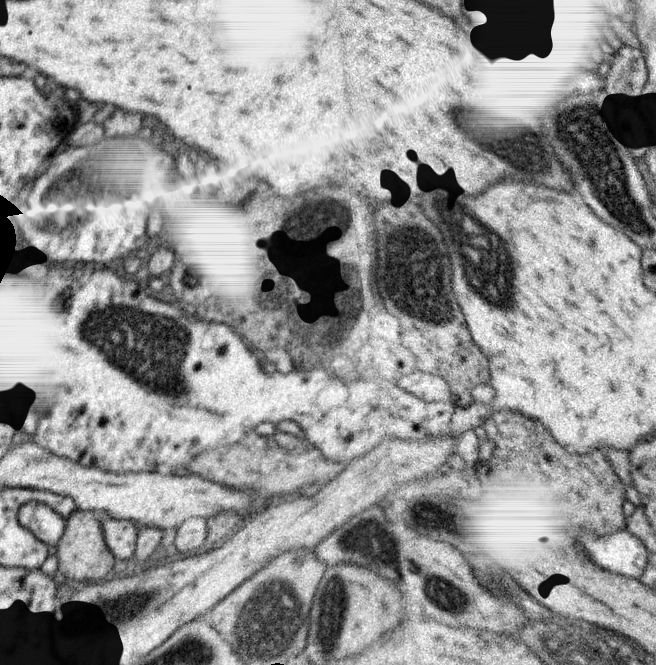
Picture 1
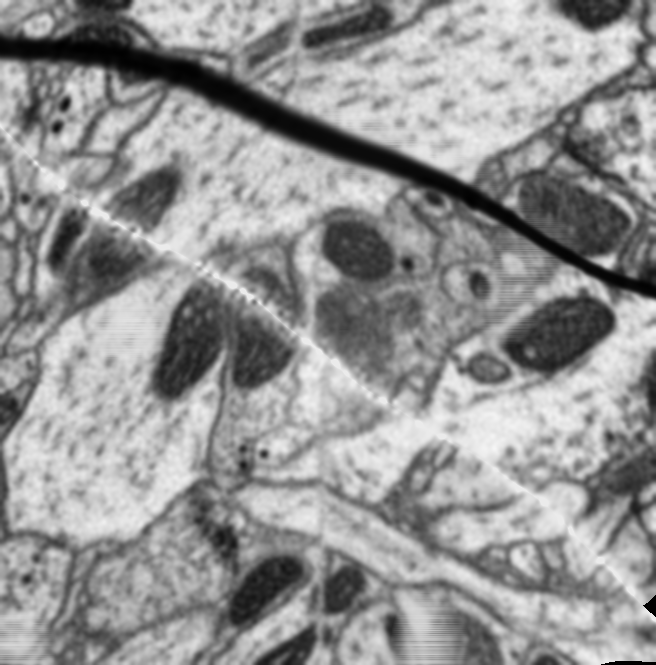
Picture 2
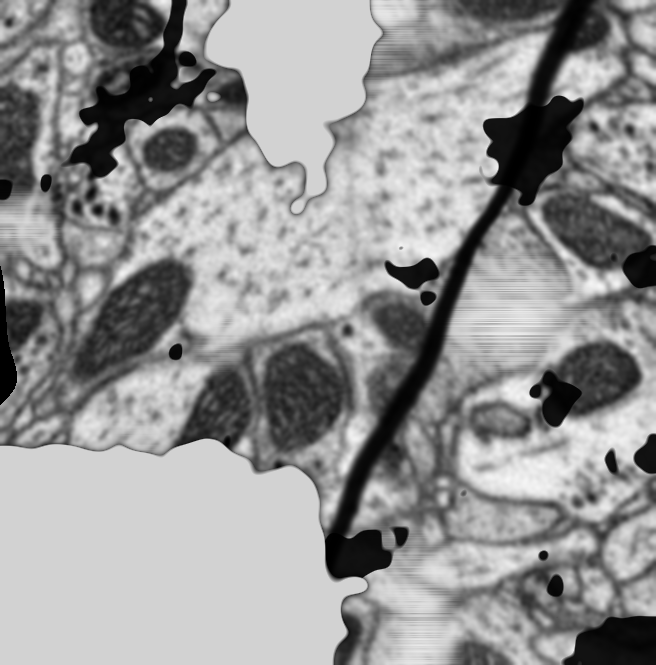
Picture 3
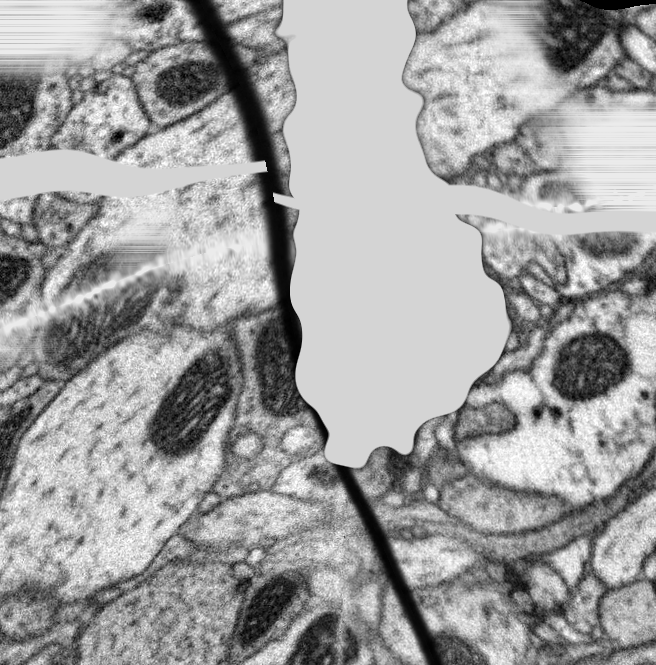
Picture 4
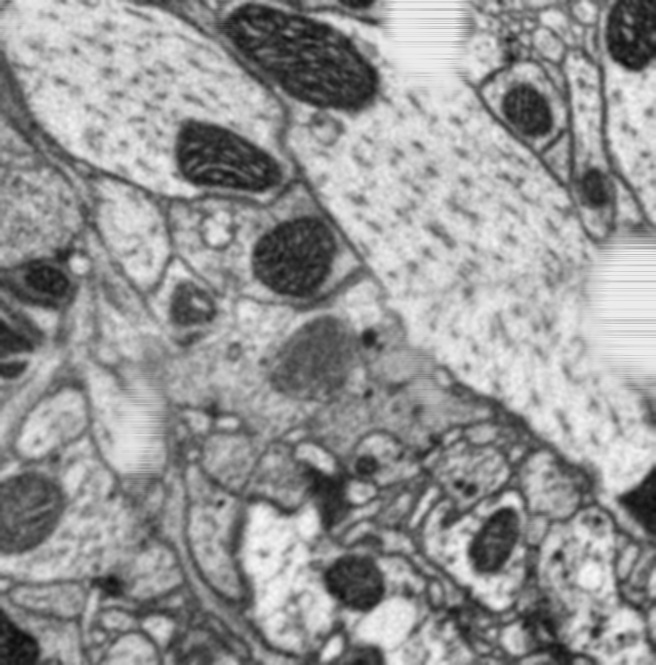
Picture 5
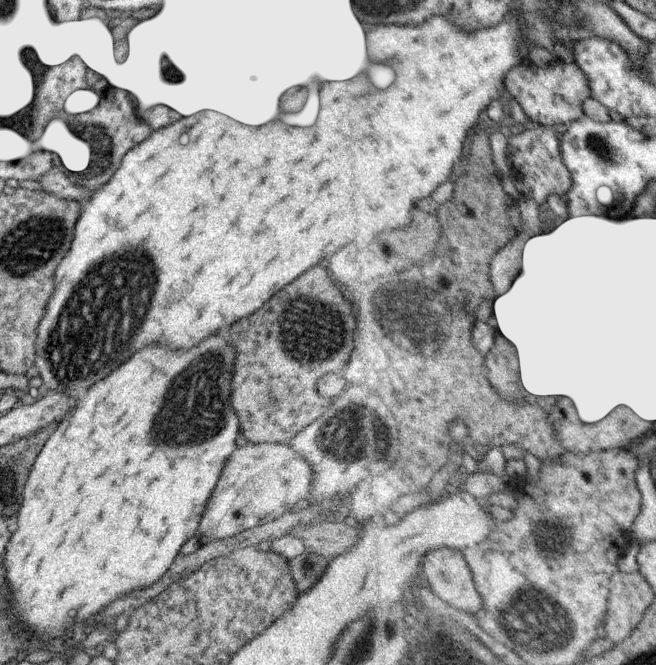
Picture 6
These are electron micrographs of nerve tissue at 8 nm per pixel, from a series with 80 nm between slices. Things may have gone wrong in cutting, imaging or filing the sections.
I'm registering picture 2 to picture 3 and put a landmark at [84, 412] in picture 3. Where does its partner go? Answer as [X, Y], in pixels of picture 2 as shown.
[53, 355]

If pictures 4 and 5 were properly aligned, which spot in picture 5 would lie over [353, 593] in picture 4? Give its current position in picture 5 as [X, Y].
[68, 359]

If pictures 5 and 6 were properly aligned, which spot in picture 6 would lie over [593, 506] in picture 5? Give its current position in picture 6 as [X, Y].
[583, 53]

